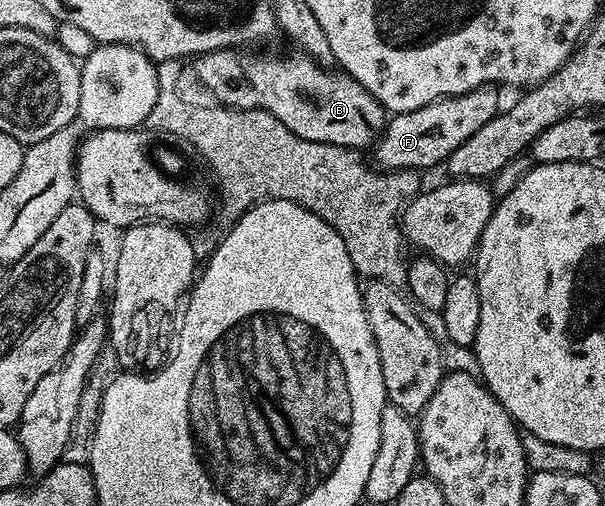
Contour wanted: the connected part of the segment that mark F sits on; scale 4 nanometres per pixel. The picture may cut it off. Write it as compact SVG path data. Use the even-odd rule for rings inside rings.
M494 85L483 86L455 98L439 98L413 112L394 115L374 143L374 161L387 172L420 172L438 162L439 165L446 163L448 156L461 148L481 124L489 124L489 120L500 113L498 93L500 91Z

